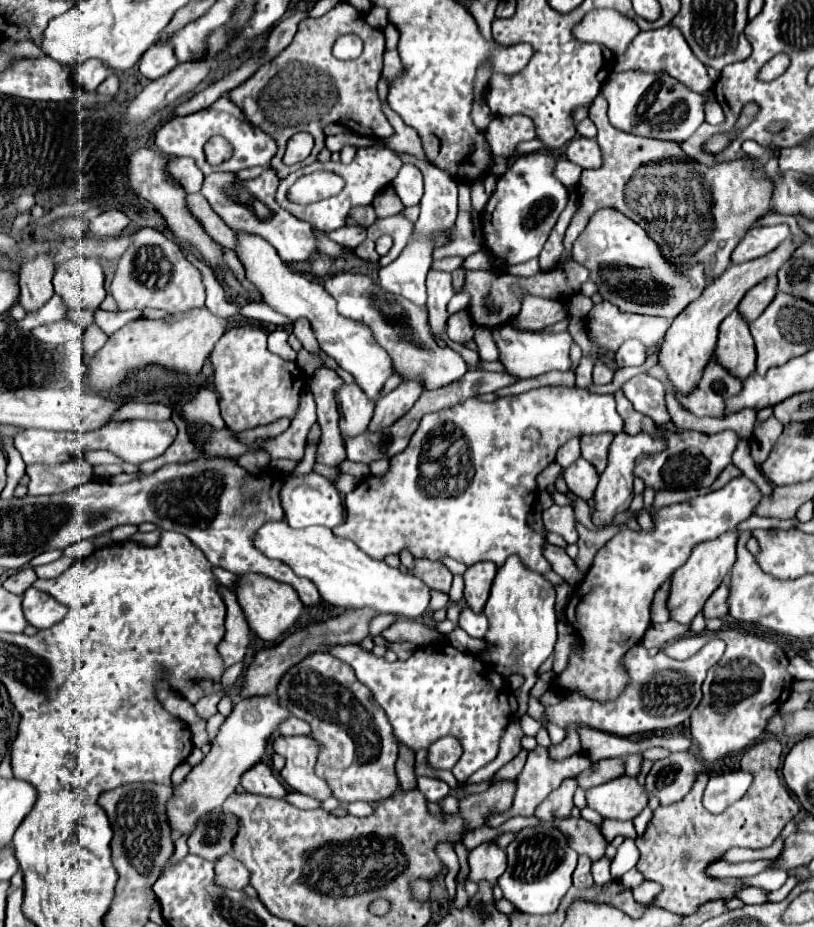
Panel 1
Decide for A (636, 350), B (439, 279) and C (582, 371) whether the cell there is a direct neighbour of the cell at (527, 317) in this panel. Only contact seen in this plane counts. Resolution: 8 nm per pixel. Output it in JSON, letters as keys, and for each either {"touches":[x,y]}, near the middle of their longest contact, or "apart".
{"A":"apart","B":"apart","C":"apart"}

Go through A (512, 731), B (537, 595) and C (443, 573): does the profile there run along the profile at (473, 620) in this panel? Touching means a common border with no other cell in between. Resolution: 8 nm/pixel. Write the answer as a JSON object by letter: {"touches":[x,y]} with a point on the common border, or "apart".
{"A":"apart","B":{"touches":[488,625]},"C":"apart"}

